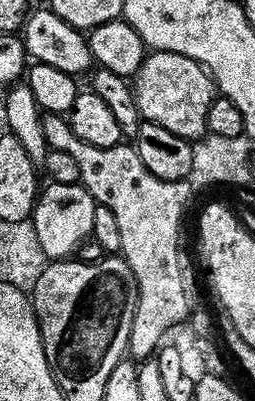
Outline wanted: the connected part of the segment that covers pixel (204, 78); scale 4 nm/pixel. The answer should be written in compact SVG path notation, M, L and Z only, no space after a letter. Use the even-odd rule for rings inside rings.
M152 50L136 71L134 95L141 117L147 123L166 126L170 134L196 142L200 135L208 132L210 106L217 98L218 89L208 69L194 62L194 58L186 58L177 52Z

